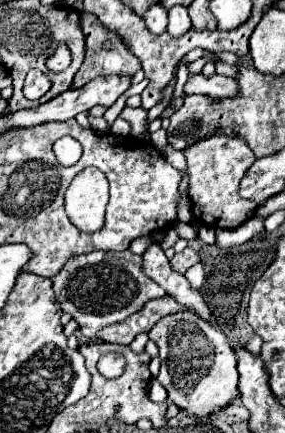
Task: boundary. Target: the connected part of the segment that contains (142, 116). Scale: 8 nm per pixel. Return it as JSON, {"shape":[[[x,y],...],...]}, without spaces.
{"shape":[[[125,107],[125,109],[121,111],[121,117],[131,125],[131,135],[133,135],[133,137],[141,137],[141,133],[143,133],[143,129],[145,129],[147,111],[141,109],[141,107],[137,107],[137,109]]]}

